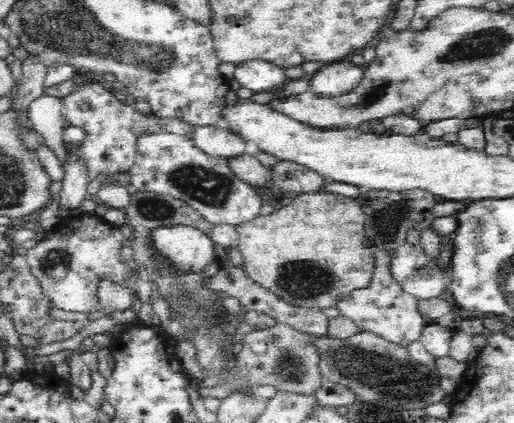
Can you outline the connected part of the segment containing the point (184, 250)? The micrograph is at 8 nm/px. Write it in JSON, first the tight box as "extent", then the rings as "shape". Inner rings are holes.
{"extent":[153,225,217,273],"shape":[[[156,225],[153,230],[153,242],[161,255],[183,271],[200,273],[212,261],[217,261],[214,241],[198,227]]]}

